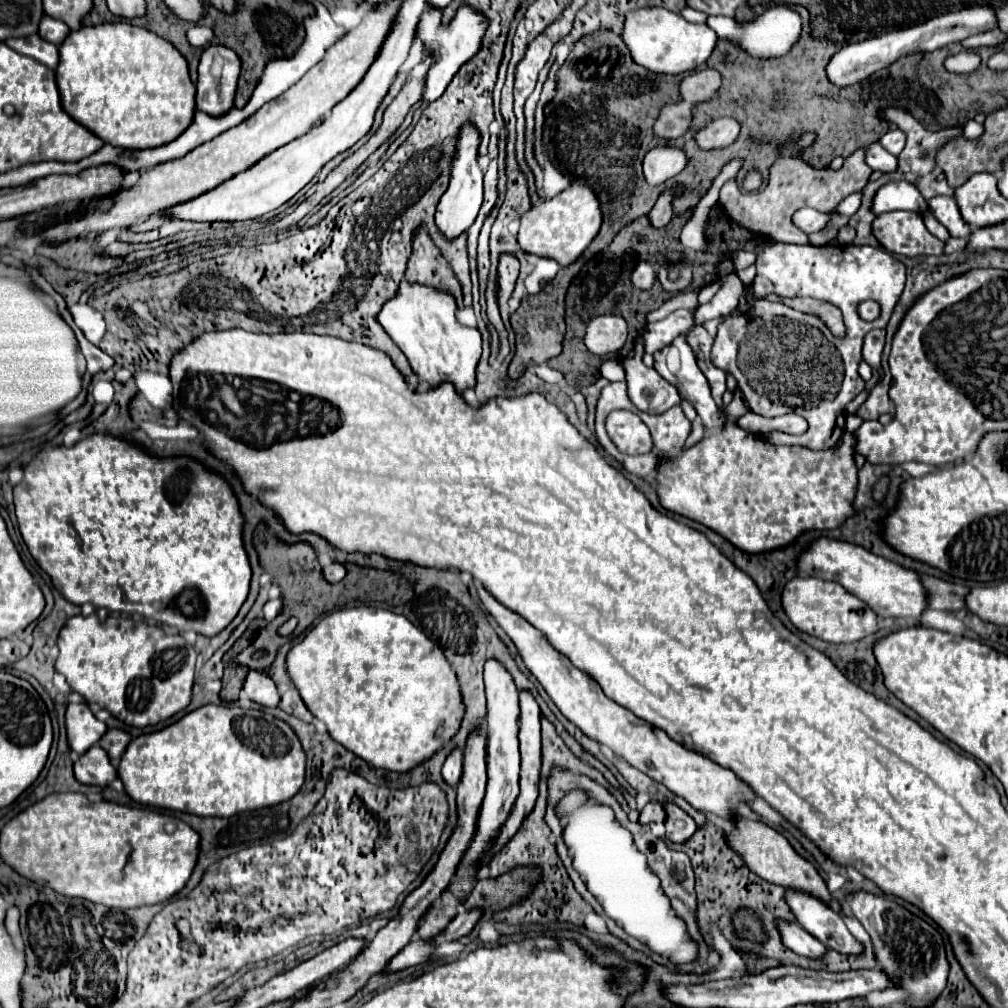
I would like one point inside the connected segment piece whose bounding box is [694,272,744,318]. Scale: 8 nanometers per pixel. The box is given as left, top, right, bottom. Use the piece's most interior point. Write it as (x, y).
(725, 301)

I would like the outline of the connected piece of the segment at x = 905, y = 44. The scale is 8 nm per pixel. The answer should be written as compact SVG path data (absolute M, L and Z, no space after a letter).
M970 6L970 8L964 8L960 12L940 14L940 16L934 16L934 18L930 18L928 22L924 22L920 26L912 26L912 28L904 28L904 30L892 30L892 32L886 32L886 34L874 36L870 40L844 46L826 64L826 76L832 84L836 84L840 88L852 86L852 84L864 82L872 74L888 68L890 64L894 64L902 56L910 56L910 54L918 54L918 52L932 52L932 50L938 50L942 46L952 44L952 42L960 42L960 40L964 40L972 34L988 32L996 26L998 26L996 12L988 6Z

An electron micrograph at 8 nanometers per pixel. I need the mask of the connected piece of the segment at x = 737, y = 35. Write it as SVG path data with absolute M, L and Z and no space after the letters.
M772 6L762 16L758 16L752 22L746 22L746 24L740 24L734 18L708 16L708 26L716 32L716 36L734 40L738 46L742 46L754 58L776 58L776 56L784 56L784 52L788 52L792 48L794 40L800 38L802 20L790 6Z

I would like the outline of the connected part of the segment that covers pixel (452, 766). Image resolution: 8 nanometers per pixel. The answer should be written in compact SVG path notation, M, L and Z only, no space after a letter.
M454 748L442 766L442 776L452 786L460 780L460 772L462 772L462 750Z

